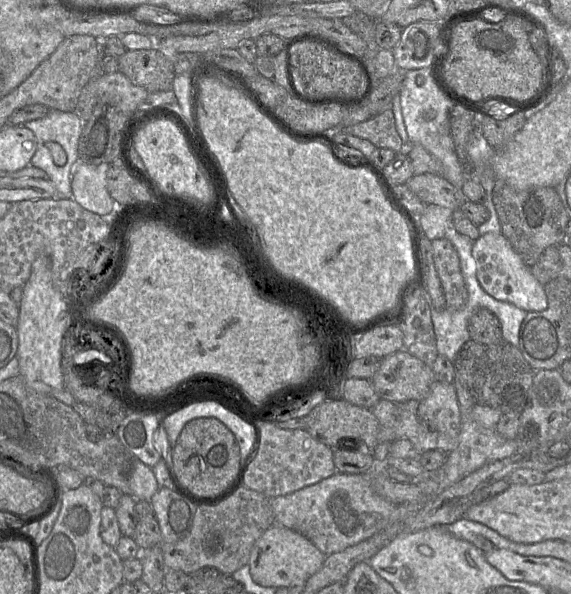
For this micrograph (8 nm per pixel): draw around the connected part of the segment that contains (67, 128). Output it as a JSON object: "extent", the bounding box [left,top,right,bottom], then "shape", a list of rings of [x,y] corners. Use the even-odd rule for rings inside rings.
{"extent":[23,109,84,198],"shape":[[[50,109],[45,117],[28,121],[23,125],[34,133],[38,143],[30,164],[46,172],[48,179],[55,184],[58,191],[56,198],[72,198],[71,180],[73,170],[79,163],[78,141],[84,129],[83,118],[76,111]]]}

